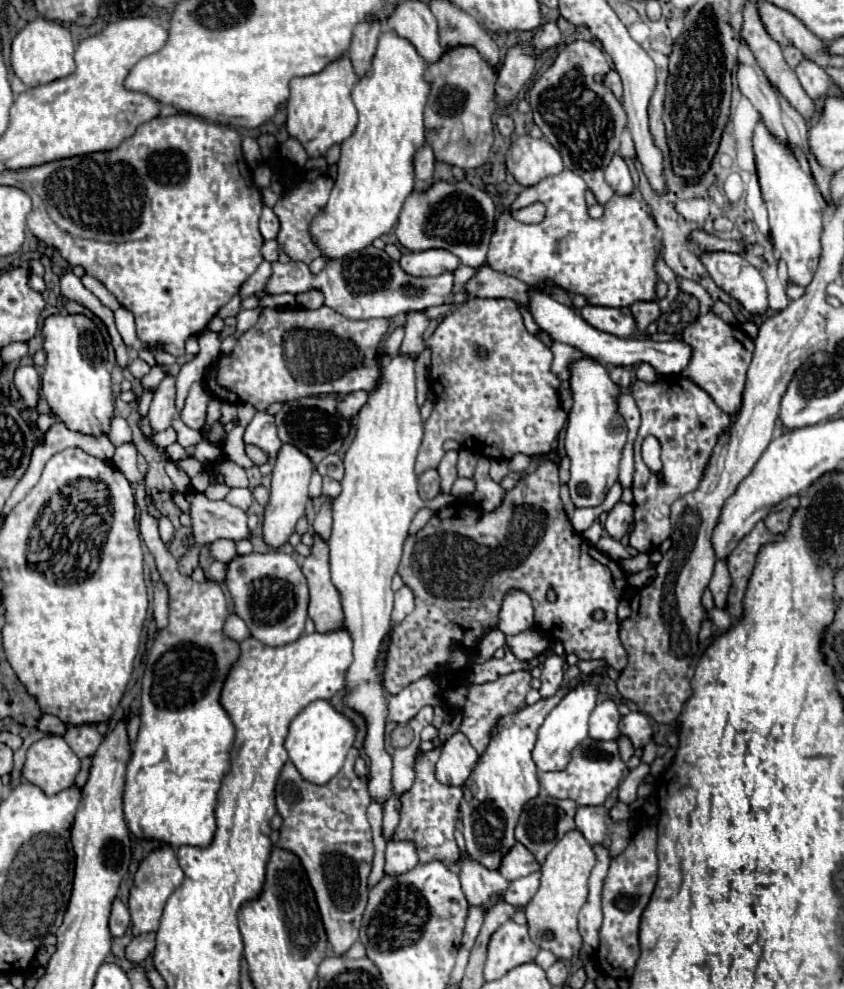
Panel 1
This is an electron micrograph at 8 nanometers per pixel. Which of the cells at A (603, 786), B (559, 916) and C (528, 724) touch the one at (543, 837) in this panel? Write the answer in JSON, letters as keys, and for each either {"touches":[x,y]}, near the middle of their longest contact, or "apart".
{"A":{"touches":[560,798]},"B":{"touches":[556,842]},"C":{"touches":[520,814]}}

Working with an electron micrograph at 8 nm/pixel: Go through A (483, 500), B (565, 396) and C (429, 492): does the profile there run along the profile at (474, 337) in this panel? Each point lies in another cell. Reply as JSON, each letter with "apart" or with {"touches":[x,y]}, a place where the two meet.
{"A":{"touches":[485,457]},"B":{"touches":[559,399]},"C":{"touches":[426,470]}}

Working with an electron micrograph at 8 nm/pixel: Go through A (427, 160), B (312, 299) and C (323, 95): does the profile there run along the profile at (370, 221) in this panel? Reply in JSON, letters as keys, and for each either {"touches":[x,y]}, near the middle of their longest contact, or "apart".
{"A":{"touches":[413,162]},"B":"apart","C":{"touches":[356,111]}}

